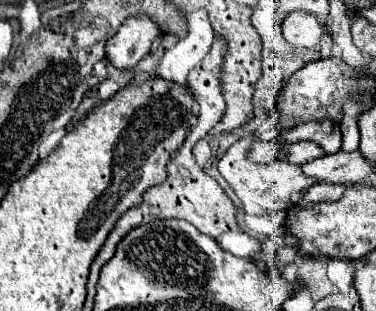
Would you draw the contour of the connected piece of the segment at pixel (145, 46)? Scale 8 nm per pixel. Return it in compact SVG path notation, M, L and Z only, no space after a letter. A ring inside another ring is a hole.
M129 18L105 44L105 58L117 70L133 70L149 54L151 42L159 36L157 26L147 18Z

